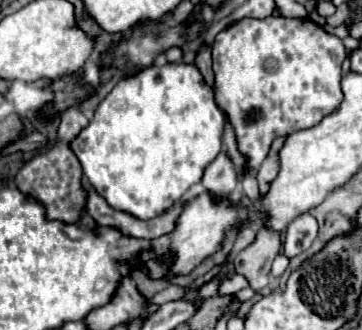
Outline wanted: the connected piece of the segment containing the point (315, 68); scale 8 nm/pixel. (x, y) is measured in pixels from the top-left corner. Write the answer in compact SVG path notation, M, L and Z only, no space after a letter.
M241 18L233 26L221 30L213 40L213 72L215 72L215 104L227 116L237 138L237 150L245 156L245 172L239 178L239 190L257 200L257 172L269 154L271 142L279 136L289 136L297 130L313 128L321 118L333 114L341 104L341 64L345 46L337 36L327 34L313 20L293 18Z

